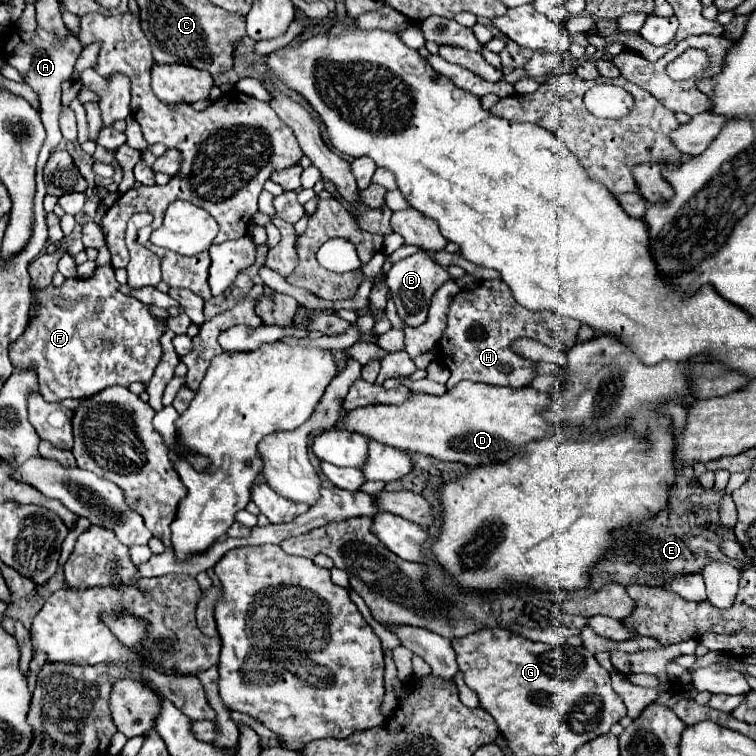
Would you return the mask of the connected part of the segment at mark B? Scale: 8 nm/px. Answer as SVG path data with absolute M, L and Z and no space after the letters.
M418 250L416 254L412 254L400 262L394 262L390 272L386 274L386 284L390 288L394 304L398 308L398 316L404 320L406 326L420 326L426 322L430 300L432 300L434 292L448 280L450 280L448 270L442 268L440 264L436 264L430 258L430 254L424 250Z

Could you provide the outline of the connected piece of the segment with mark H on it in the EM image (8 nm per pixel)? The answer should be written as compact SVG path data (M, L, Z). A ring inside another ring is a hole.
M482 280L472 290L460 290L448 308L446 328L436 344L438 362L450 370L446 382L448 388L456 386L460 380L484 382L492 386L524 388L534 378L536 362L528 362L510 350L510 342L516 338L534 338L556 350L570 350L576 344L580 322L564 318L556 312L542 310L532 312L524 306L512 302L512 294L502 280Z

